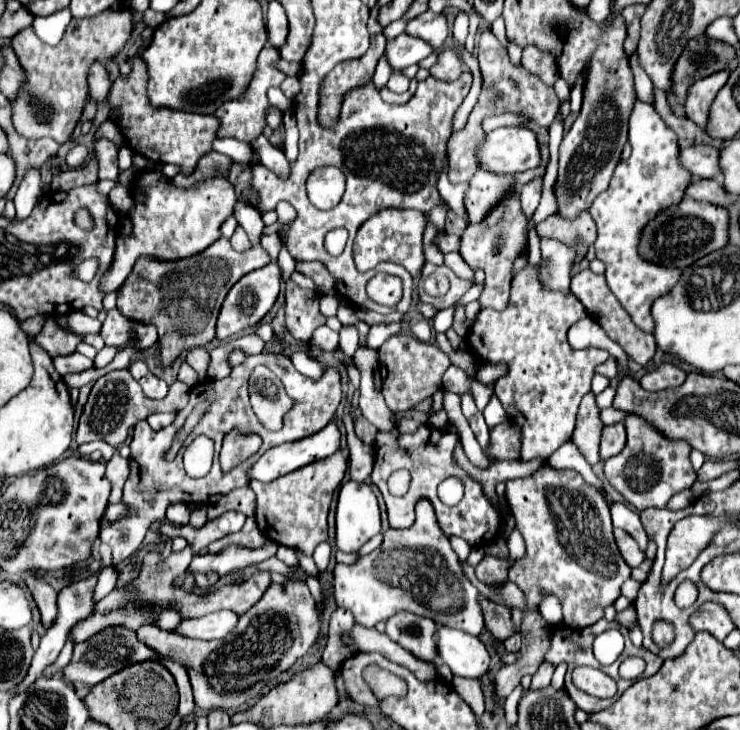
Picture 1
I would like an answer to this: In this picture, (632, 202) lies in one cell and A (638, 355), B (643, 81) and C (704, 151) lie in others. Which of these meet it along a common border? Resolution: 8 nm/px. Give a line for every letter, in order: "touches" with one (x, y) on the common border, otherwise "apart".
A: touches (624, 308)
B: touches (645, 102)
C: touches (684, 165)

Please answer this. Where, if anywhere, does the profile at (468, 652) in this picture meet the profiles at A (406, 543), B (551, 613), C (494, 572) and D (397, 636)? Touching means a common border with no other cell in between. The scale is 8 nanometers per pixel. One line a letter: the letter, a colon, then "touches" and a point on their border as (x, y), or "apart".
A: touches (460, 630)
B: apart
C: apart
D: touches (436, 644)

